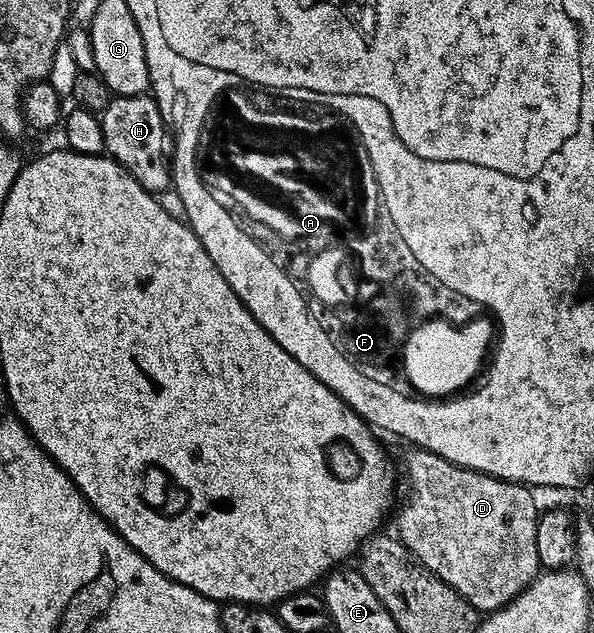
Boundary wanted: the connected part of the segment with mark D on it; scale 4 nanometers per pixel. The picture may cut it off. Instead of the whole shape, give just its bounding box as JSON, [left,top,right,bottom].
[396,448,542,612]

